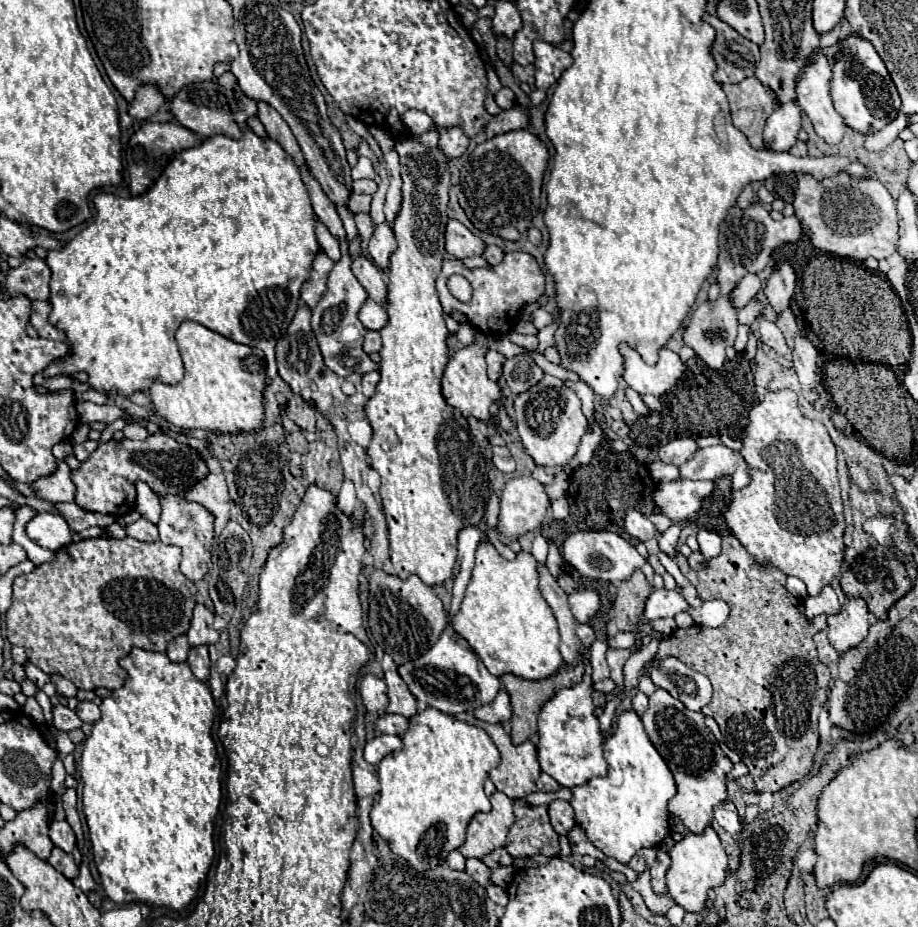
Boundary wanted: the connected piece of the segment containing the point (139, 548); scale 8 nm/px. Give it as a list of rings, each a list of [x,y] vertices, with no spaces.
[[[92,538],[92,540],[80,540],[80,542],[70,542],[70,546],[64,546],[62,550],[56,552],[56,558],[52,562],[46,562],[42,566],[36,566],[30,574],[22,574],[14,580],[12,584],[12,606],[6,612],[6,638],[16,644],[22,646],[26,650],[28,660],[38,666],[42,672],[46,674],[62,674],[66,680],[70,680],[76,688],[82,690],[96,690],[96,688],[108,688],[108,690],[116,690],[122,688],[126,682],[126,670],[120,668],[118,660],[128,656],[130,650],[134,646],[142,648],[142,650],[152,650],[152,652],[164,652],[168,642],[174,640],[176,636],[186,634],[186,630],[190,628],[190,618],[192,618],[192,610],[196,606],[196,586],[194,582],[190,582],[178,568],[182,558],[182,550],[178,550],[178,546],[166,546],[162,542],[138,542],[134,538],[124,538],[124,540],[116,540],[116,538]]]

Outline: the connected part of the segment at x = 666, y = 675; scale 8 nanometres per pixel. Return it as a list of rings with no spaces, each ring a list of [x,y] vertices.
[[[672,656],[662,660],[660,664],[652,662],[650,678],[658,688],[668,690],[688,710],[694,710],[694,712],[700,712],[702,706],[706,706],[712,698],[710,680]]]

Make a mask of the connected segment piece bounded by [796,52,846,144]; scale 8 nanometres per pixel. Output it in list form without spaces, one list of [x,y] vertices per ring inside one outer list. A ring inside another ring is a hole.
[[[816,52],[812,54],[812,58],[814,64],[802,70],[802,78],[796,84],[796,102],[810,118],[814,132],[826,144],[838,144],[846,132],[846,126],[842,122],[842,116],[832,106],[830,62]]]

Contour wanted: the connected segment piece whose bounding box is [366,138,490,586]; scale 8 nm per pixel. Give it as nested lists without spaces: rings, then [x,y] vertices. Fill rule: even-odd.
[[[408,138],[396,142],[396,152],[402,166],[402,208],[396,216],[392,230],[398,240],[398,248],[390,258],[390,284],[388,284],[388,324],[380,330],[382,350],[380,350],[380,382],[376,394],[366,402],[366,416],[374,428],[374,438],[368,446],[368,456],[372,468],[380,474],[380,498],[390,530],[390,558],[394,564],[394,574],[402,580],[416,574],[426,586],[444,584],[454,574],[454,564],[458,558],[458,530],[462,526],[478,526],[486,504],[490,500],[490,484],[486,484],[486,462],[478,450],[476,440],[472,440],[466,418],[460,410],[446,404],[442,396],[440,378],[448,364],[446,346],[446,324],[444,312],[434,288],[434,282],[442,270],[444,260],[444,228],[448,222],[448,158],[438,150],[428,150],[420,142]]]

